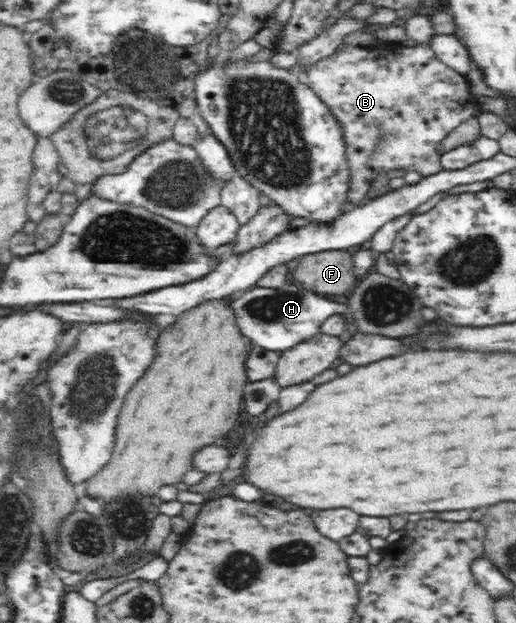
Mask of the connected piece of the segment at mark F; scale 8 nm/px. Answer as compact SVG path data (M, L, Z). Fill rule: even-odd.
M328 251L300 257L292 275L302 289L324 296L348 296L356 285L353 255Z

